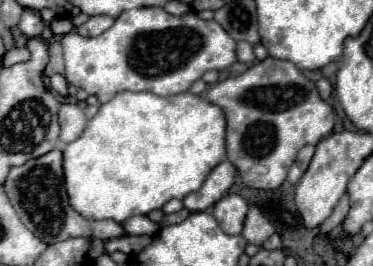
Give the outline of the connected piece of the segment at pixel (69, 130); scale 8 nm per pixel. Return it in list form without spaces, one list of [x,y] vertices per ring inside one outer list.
[[[63,103],[59,109],[59,125],[61,125],[59,139],[63,143],[71,143],[83,133],[83,129],[87,125],[87,117],[77,103]]]

